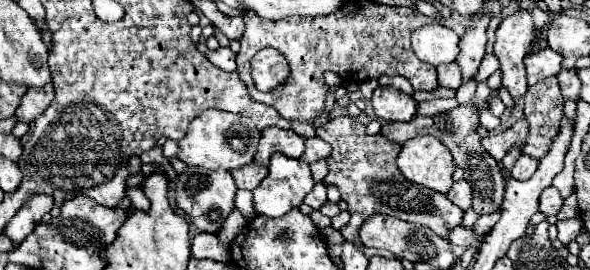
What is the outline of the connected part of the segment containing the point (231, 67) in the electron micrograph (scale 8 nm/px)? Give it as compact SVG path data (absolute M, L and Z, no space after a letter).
M202 42L197 43L195 46L197 50L201 51L219 69L223 69L223 71L235 71L237 69L237 65L235 65L235 53L229 47L219 47L217 51L211 51Z

